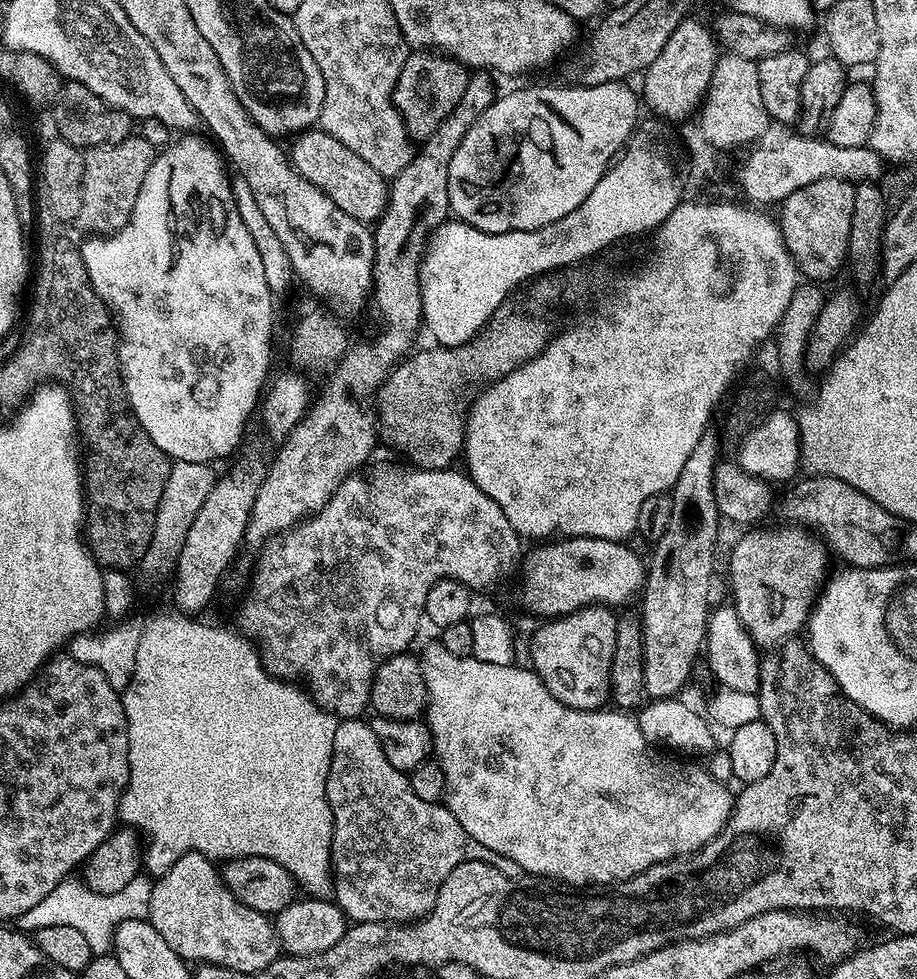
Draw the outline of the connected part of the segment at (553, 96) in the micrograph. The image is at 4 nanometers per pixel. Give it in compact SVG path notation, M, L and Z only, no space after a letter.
M622 80L606 82L598 86L575 86L576 88L559 88L556 84L536 84L533 88L516 88L513 92L506 93L505 96L504 93L497 95L495 102L482 114L482 118L478 118L478 122L474 122L470 130L466 130L466 138L462 138L458 150L454 150L454 158L450 158L448 207L451 215L457 220L465 220L470 226L490 234L538 230L538 226L546 226L550 222L558 222L558 218L566 218L570 210L586 202L590 190L598 186L602 174L608 171L610 165L617 159L618 153L631 140L633 132L638 127L636 111L642 108L642 104L638 99L637 89L635 92L630 85L631 83Z

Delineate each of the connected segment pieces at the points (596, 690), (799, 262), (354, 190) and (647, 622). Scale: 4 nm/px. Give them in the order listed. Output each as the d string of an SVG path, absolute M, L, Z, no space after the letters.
M589 606L579 608L577 612L571 612L569 616L549 619L532 636L532 661L534 669L540 681L562 702L571 708L577 708L583 712L595 712L603 709L609 703L611 693L611 660L614 656L617 614L608 606Z
M822 178L822 182L810 182L802 190L794 190L779 205L778 223L784 234L784 241L794 258L799 275L812 282L828 280L840 267L845 267L849 259L848 243L850 242L850 214L854 214L854 184L850 180Z
M305 130L291 137L290 159L292 165L306 178L314 182L322 194L326 194L341 210L346 210L350 218L358 218L363 224L371 225L380 219L388 205L389 181L370 162L362 162L350 146L342 146L338 138L323 130Z
M704 432L702 438L698 438L698 446L694 446L694 454L686 458L686 466L682 466L682 474L678 474L678 482L670 490L670 526L666 526L666 534L655 541L652 560L650 556L646 564L642 593L644 695L652 700L664 700L680 694L705 647L710 617L708 595L712 592L716 535L720 532L716 520L721 519L712 489L716 465L721 459L721 437L716 437L714 432Z

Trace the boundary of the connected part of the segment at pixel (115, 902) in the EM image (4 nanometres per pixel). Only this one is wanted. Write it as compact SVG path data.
M141 874L129 885L122 886L117 893L98 894L81 881L74 880L64 880L26 914L18 916L17 927L24 932L35 932L43 926L71 926L74 930L81 931L82 938L89 943L93 955L107 955L113 947L117 925L124 920L141 920L147 917L153 881Z

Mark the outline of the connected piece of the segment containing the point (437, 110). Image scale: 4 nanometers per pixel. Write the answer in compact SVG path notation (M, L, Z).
M435 50L409 51L406 62L402 66L402 74L398 74L398 82L394 88L392 101L404 120L404 125L413 141L427 140L438 126L442 126L442 113L448 112L462 98L466 90L470 72L459 60L454 60L443 52Z

